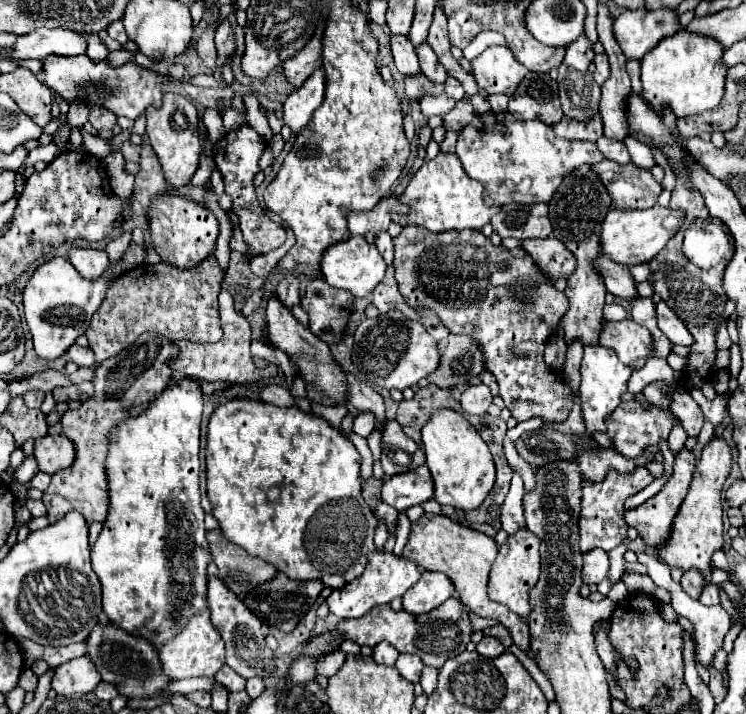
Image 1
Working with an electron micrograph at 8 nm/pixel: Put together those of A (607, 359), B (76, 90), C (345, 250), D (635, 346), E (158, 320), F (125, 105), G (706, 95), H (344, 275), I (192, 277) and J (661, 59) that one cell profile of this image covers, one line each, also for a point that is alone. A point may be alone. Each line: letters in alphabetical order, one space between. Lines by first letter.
A
B F
C H
D
E I
G J

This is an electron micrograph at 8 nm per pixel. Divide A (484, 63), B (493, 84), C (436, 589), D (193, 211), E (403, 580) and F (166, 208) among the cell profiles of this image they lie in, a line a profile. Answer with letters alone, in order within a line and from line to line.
A B
C
D F
E

